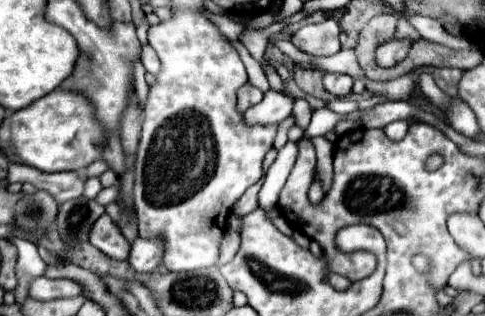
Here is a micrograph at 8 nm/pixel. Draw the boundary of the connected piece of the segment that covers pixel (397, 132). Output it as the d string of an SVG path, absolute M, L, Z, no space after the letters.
M397 121L397 123L389 123L383 131L385 131L385 135L389 137L389 139L393 139L393 141L401 141L403 137L405 137L405 133L407 133L407 121Z

